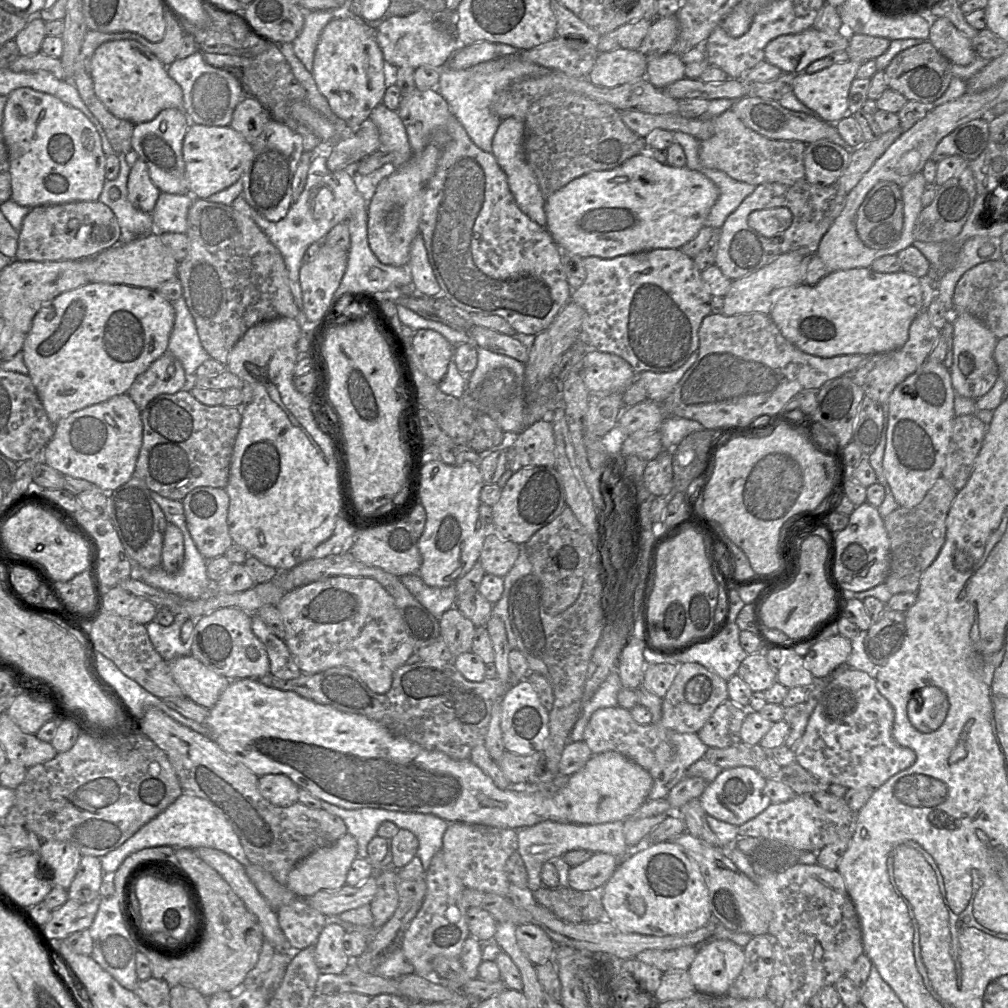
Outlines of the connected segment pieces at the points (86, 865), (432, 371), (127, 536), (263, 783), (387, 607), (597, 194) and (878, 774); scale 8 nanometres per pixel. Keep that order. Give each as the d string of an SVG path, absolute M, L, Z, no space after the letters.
M82 856L78 871L72 880L68 892L68 899L79 903L88 903L99 896L104 882L104 872L101 861L96 856Z
M431 329L416 331L413 347L426 375L439 384L447 373L451 359L454 359L454 347L442 334Z
M137 477L114 492L106 493L109 500L109 519L130 559L145 569L161 567L163 536L168 524L163 511L151 497L151 490Z
M268 774L259 777L260 794L277 807L289 807L298 802L299 787L283 774Z
M328 577L287 592L276 607L284 623L284 642L301 672L307 675L333 667L347 667L355 671L373 692L385 694L391 688L394 671L415 653L413 640L405 630L394 598L373 578Z
M649 153L637 154L611 170L592 171L573 179L549 196L544 205L545 228L563 251L580 257L615 258L652 249L680 249L702 227L719 195L715 183L704 174L685 167L661 164Z
M838 667L794 747L795 762L818 778L848 789L878 788L896 773L910 767L915 752L899 745L892 735L894 710L879 692L875 678L865 671Z

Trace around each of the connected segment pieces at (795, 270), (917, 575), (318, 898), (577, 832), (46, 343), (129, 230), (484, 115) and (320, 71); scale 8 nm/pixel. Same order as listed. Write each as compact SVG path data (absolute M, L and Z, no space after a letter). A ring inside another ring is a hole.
M784 253L762 268L732 280L729 291L724 296L722 313L727 316L744 312L769 313L771 309L771 292L779 288L803 283L803 258L804 256L799 253Z
M940 476L917 505L898 507L883 518L890 543L890 566L884 584L892 594L917 592L922 573L935 560L945 542L946 517L956 494L952 485Z
M375 872L360 885L345 884L337 890L318 891L304 899L312 908L325 916L339 916L346 911L371 904L377 893L377 873Z
M543 821L531 827L517 830L517 852L521 856L528 876L528 888L534 892L542 887L541 870L549 861L560 861L562 856L573 850L589 850L594 853L608 853L624 859L629 853L623 833L623 821L602 824L573 824Z
M89 282L76 289L61 293L51 302L42 306L33 318L31 329L23 344L22 353L23 360L29 371L28 376L30 376L32 380L37 395L50 421L56 425L60 419L67 417L77 410L105 402L114 396L127 393L135 379L140 374L144 373L149 366L160 358L168 349L174 321L175 311L173 304L158 293L158 291L124 284Z
M116 154L118 154L120 162L118 177L115 180L106 180L104 182L98 201L113 211L121 229L120 243L127 243L157 231L154 229L151 213L143 212L129 202L127 198L127 181L131 166L126 160L126 154ZM112 188L120 190L120 196L116 200L111 199L109 196Z
M495 44L498 58L481 62L463 70L440 69L440 79L436 90L448 103L450 111L456 116L471 140L483 151L492 152L492 141L501 119L491 110L497 94L516 81L540 77L551 70L517 57L522 52L513 46Z
M354 16L333 18L320 34L311 74L338 118L353 129L364 124L386 89L383 53L374 30Z

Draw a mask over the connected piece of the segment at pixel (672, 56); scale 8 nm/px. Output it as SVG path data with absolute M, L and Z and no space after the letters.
M668 51L658 56L648 57L646 78L658 89L685 77L681 55Z

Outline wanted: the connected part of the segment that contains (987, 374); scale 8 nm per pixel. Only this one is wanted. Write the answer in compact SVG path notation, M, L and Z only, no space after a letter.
M952 313L953 363L950 368L952 386L963 397L977 400L985 395L999 377L994 360L997 337L978 319L968 313Z

